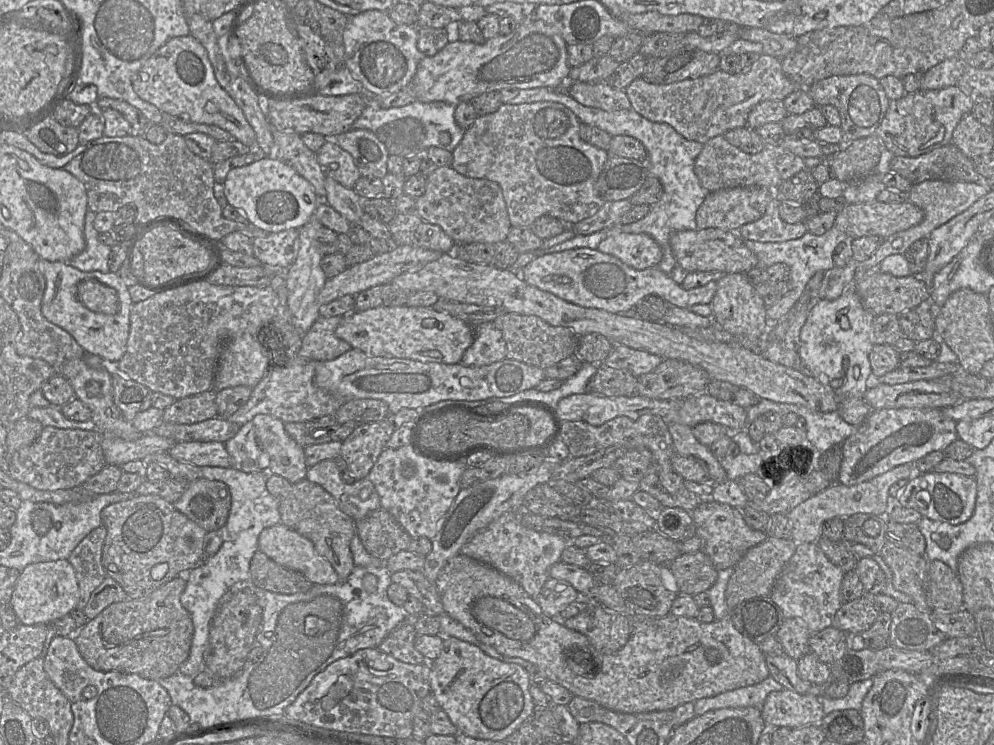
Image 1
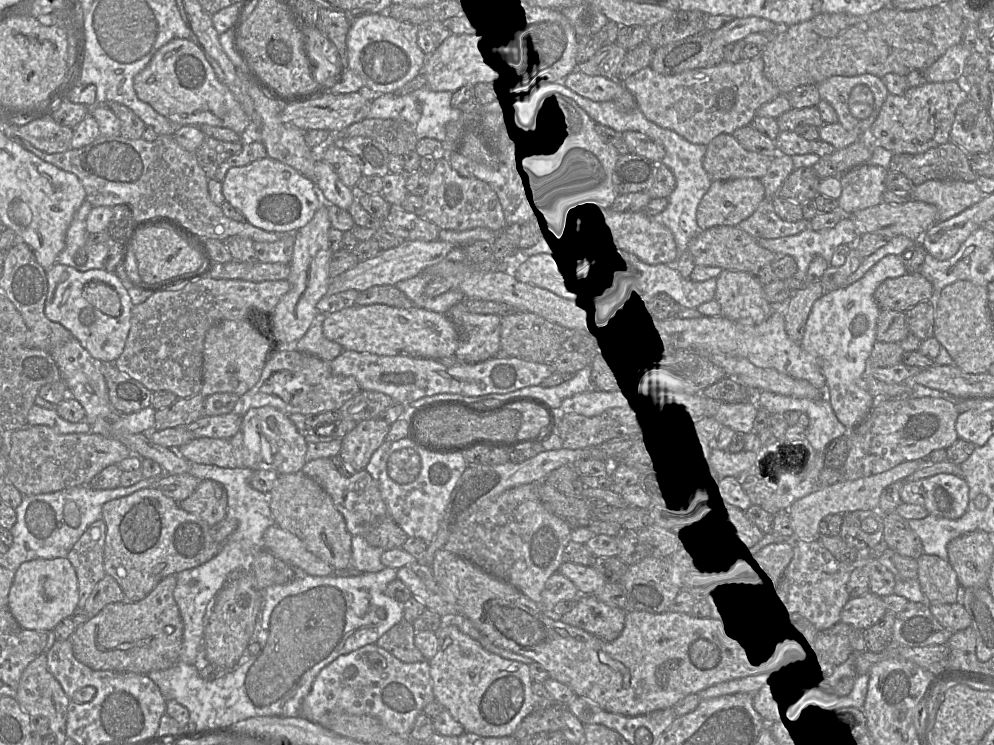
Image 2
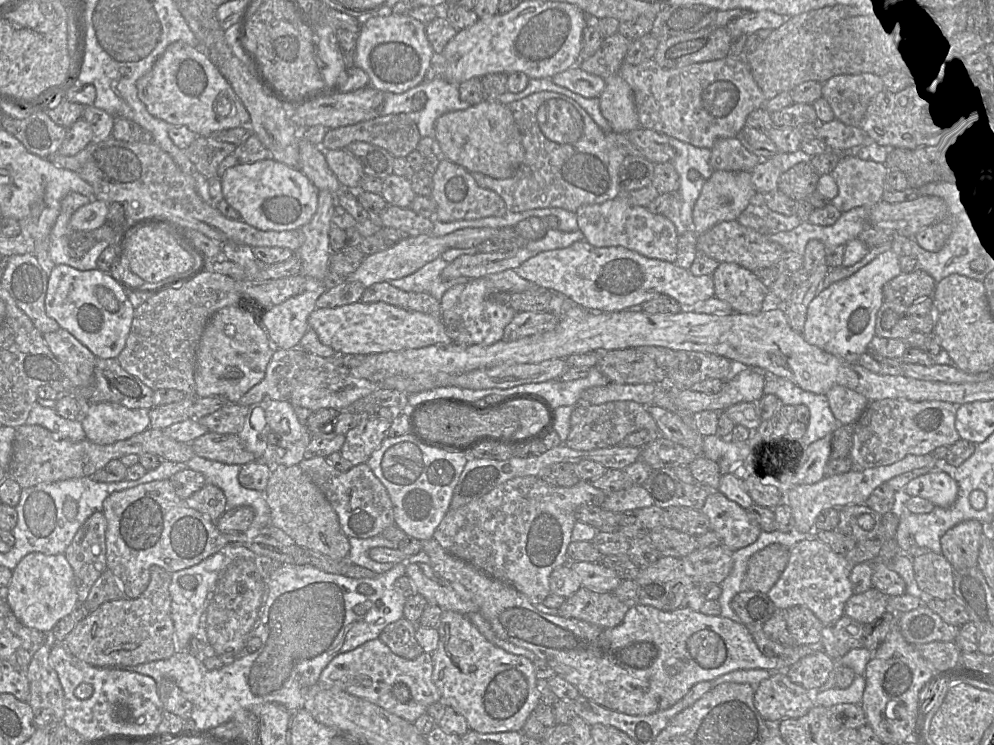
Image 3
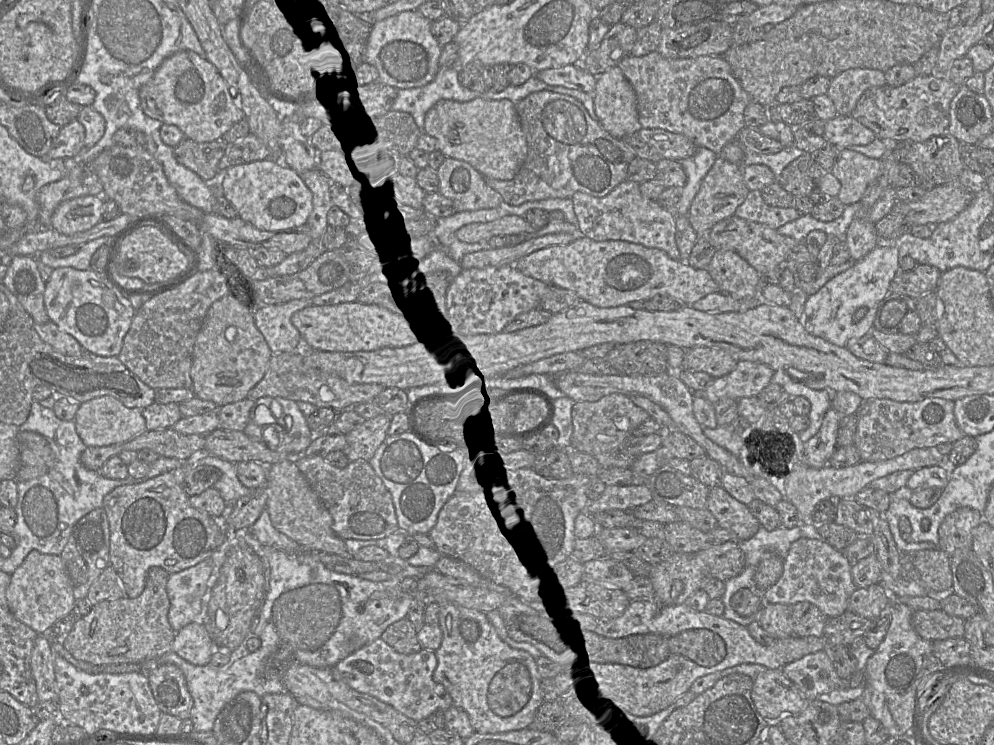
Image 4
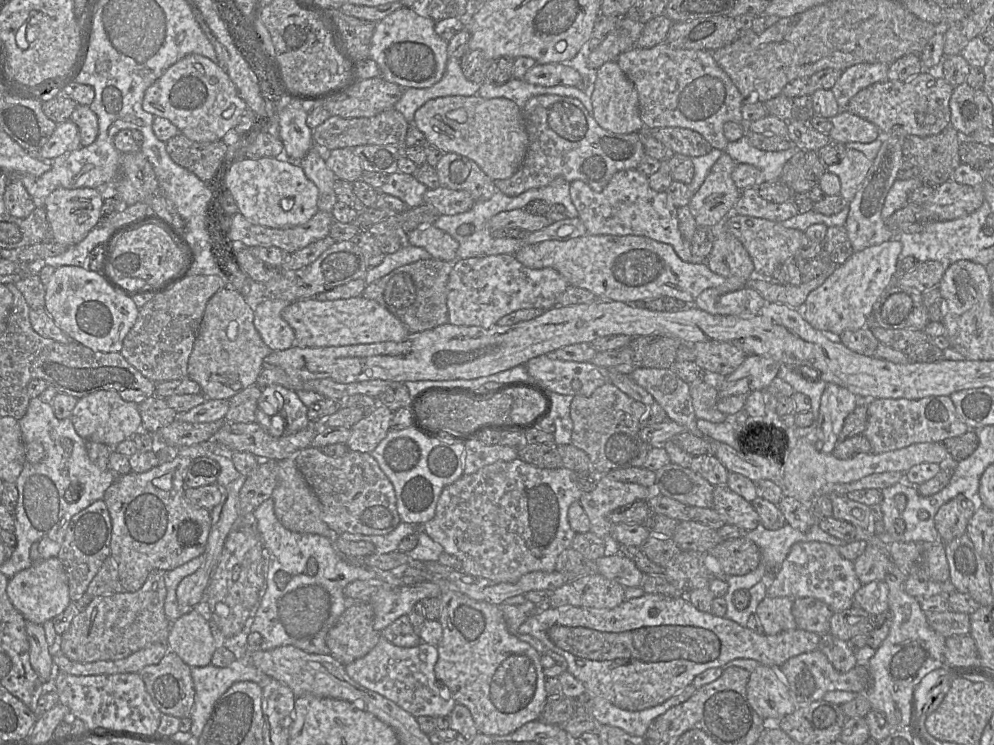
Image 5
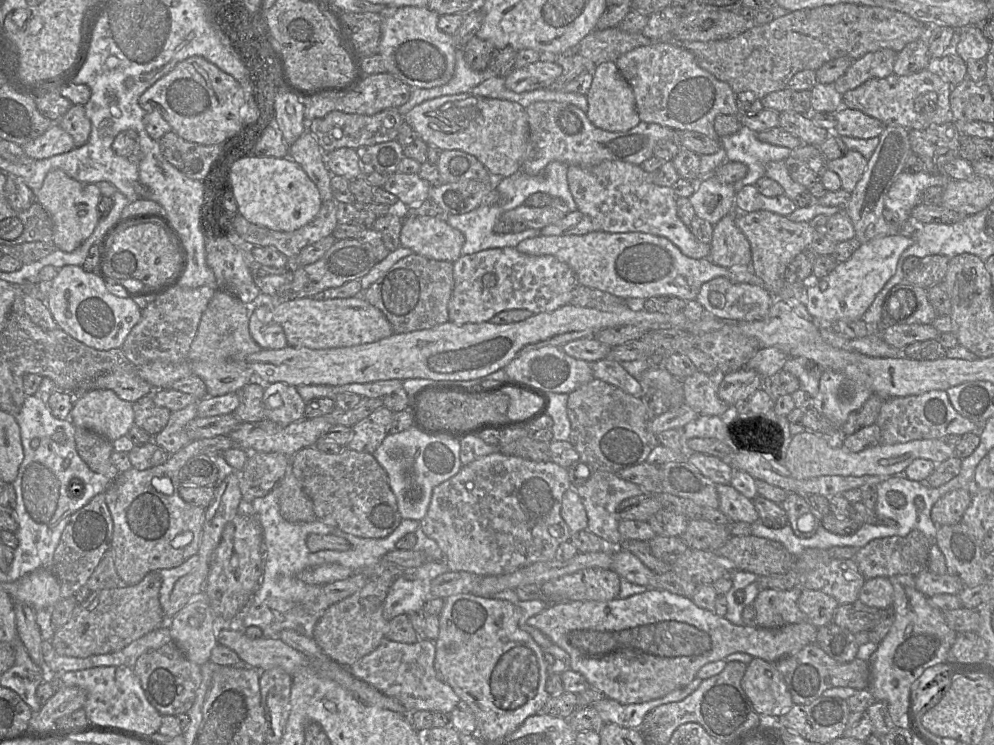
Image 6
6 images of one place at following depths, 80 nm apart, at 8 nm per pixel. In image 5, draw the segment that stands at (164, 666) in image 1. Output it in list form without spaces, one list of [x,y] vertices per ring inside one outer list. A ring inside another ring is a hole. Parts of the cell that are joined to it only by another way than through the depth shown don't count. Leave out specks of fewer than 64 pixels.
[[[152,570],[143,586],[136,592],[121,590],[92,598],[59,637],[59,651],[73,661],[91,663],[124,659],[152,644],[167,643],[171,622],[164,612],[165,572]]]

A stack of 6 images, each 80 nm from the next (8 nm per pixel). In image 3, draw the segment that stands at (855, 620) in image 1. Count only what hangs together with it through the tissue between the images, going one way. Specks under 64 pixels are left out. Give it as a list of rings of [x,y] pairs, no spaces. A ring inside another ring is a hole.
[[[871,587],[863,593],[852,594],[844,606],[844,615],[862,623],[870,624],[888,611],[888,596]]]

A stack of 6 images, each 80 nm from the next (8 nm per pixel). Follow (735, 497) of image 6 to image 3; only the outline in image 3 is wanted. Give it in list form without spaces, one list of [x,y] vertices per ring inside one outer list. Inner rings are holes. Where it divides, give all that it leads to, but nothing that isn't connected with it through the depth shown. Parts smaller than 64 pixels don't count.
[[[710,491],[701,512],[710,522],[722,546],[731,552],[754,543],[762,531],[756,520],[719,491]]]

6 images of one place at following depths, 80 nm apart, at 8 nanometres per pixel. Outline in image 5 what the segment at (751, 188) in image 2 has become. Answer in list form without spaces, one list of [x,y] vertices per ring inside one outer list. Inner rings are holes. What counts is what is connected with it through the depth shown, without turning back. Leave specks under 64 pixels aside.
[[[723,152],[712,166],[699,190],[691,197],[688,207],[697,226],[719,228],[723,221],[733,212],[741,194],[731,177],[735,165],[736,163],[733,159]]]

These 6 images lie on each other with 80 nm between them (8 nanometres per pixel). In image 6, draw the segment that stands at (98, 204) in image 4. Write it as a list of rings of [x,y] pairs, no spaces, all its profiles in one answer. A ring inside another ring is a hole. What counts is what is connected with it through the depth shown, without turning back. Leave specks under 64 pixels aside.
[[[60,169],[48,172],[36,195],[36,202],[43,206],[51,218],[55,248],[73,252],[90,237],[99,223],[97,206],[101,197],[102,194],[96,184],[77,181]]]

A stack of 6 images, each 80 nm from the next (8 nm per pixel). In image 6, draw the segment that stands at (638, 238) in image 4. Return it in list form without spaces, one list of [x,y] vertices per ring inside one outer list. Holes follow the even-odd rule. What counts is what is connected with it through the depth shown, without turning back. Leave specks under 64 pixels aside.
[[[605,160],[592,167],[569,165],[567,168],[569,190],[577,204],[577,210],[592,219],[596,231],[609,233],[641,232],[662,236],[674,243],[687,257],[694,259],[708,258],[711,245],[698,241],[690,228],[679,218],[676,196],[672,187],[656,185],[651,181],[649,174],[640,165],[615,160]]]

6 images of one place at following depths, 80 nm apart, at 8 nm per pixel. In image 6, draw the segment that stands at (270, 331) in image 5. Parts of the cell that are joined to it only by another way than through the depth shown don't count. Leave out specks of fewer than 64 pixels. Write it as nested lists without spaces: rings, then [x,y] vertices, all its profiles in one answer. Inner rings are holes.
[[[258,307],[249,318],[249,333],[261,349],[278,350],[288,346],[283,328],[272,321],[271,309]]]

